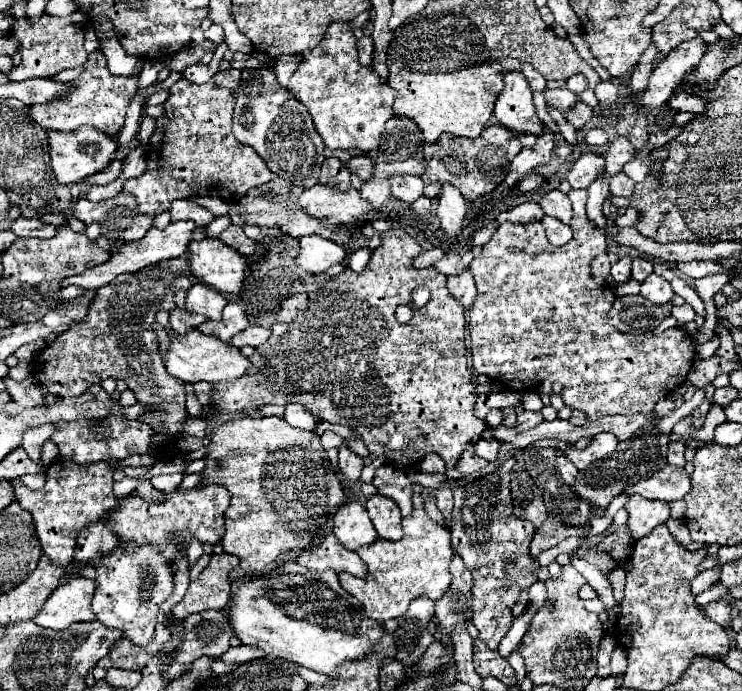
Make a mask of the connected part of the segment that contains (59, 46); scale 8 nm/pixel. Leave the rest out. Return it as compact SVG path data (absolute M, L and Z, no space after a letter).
M25 1L15 3L11 9L5 11L5 15L15 17L13 25L13 37L19 41L19 53L23 55L23 67L27 79L51 79L63 69L79 67L87 61L87 51L83 49L83 29L73 25L69 19L61 17L47 17L43 15L43 23L29 23L25 21Z

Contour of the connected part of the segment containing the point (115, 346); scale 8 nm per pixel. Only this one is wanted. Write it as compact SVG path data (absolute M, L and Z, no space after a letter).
M185 257L159 261L139 273L119 275L111 285L103 285L103 289L95 291L87 321L79 321L79 325L61 333L31 361L31 375L57 397L77 397L91 383L101 383L107 377L125 379L129 389L137 393L137 401L147 405L147 413L139 419L153 425L163 435L179 435L187 419L185 387L167 373L159 353L157 333L151 327L155 325L155 313L161 309L173 311L175 293L187 291L193 281L191 263Z

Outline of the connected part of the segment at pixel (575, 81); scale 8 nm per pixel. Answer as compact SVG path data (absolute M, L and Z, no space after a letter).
M573 75L573 77L569 77L569 79L567 79L566 88L579 95L588 88L587 79L585 79L583 75Z

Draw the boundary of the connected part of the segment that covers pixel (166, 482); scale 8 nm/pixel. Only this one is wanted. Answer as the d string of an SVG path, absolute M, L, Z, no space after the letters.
M173 473L173 475L155 475L151 477L151 485L159 491L173 491L181 485L183 473Z

